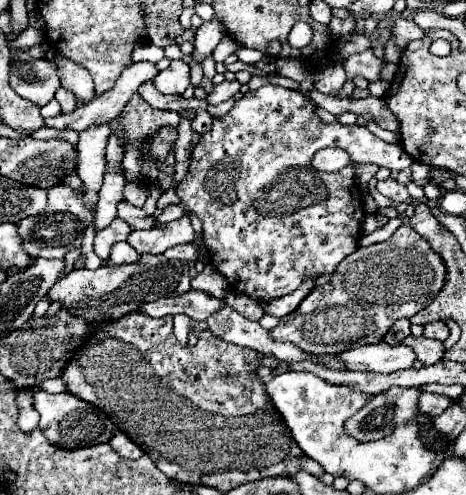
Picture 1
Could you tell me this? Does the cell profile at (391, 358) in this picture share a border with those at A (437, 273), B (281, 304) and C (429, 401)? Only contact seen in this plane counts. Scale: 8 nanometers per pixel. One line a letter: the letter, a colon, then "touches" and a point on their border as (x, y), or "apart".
A: touches (359, 346)
B: apart
C: apart

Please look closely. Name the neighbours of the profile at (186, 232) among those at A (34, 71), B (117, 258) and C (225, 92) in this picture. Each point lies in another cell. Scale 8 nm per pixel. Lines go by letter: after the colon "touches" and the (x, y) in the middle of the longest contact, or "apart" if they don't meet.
A: apart
B: touches (133, 248)
C: apart

